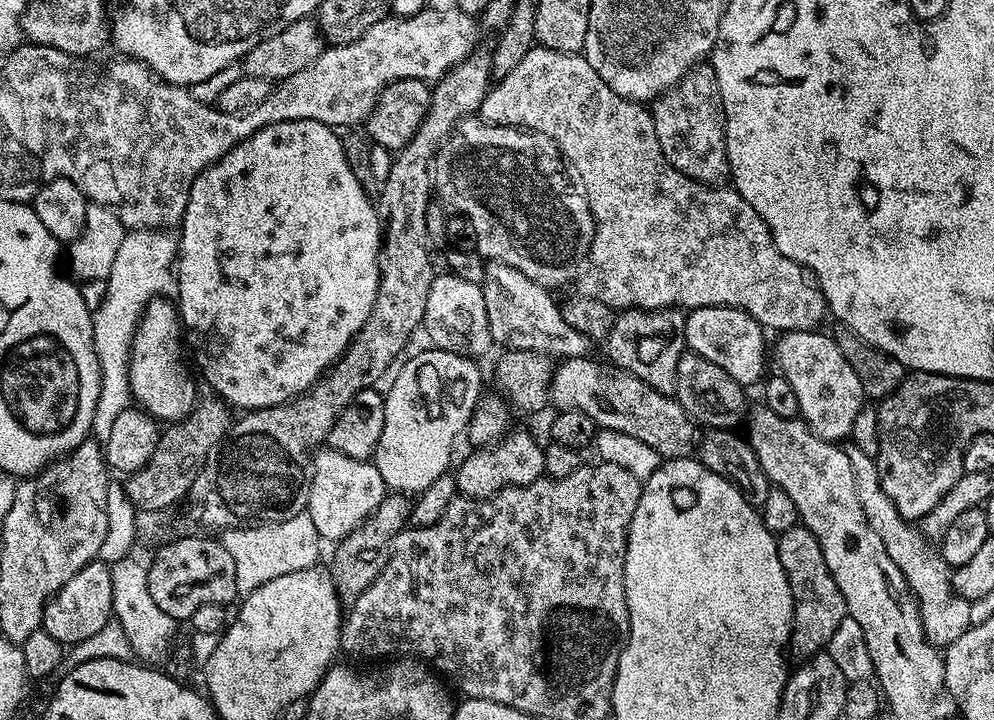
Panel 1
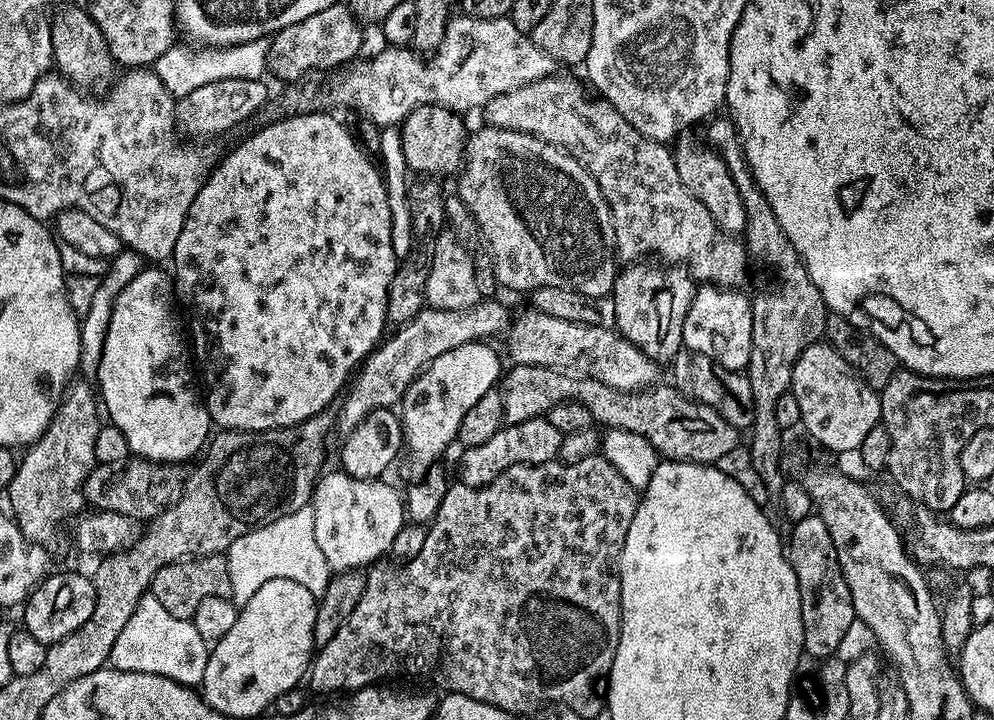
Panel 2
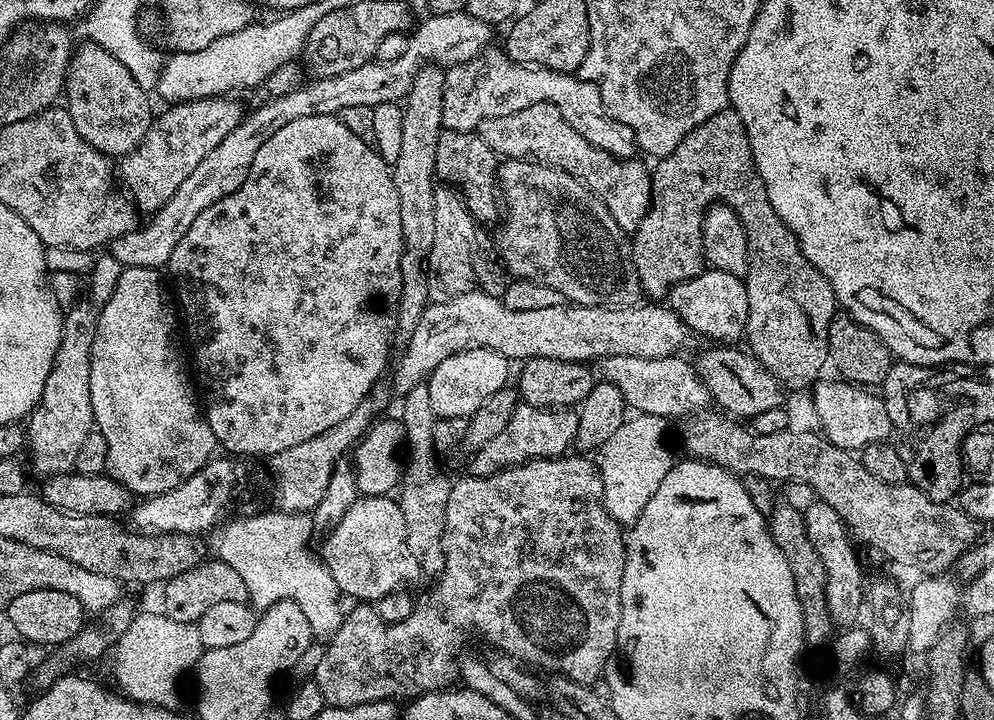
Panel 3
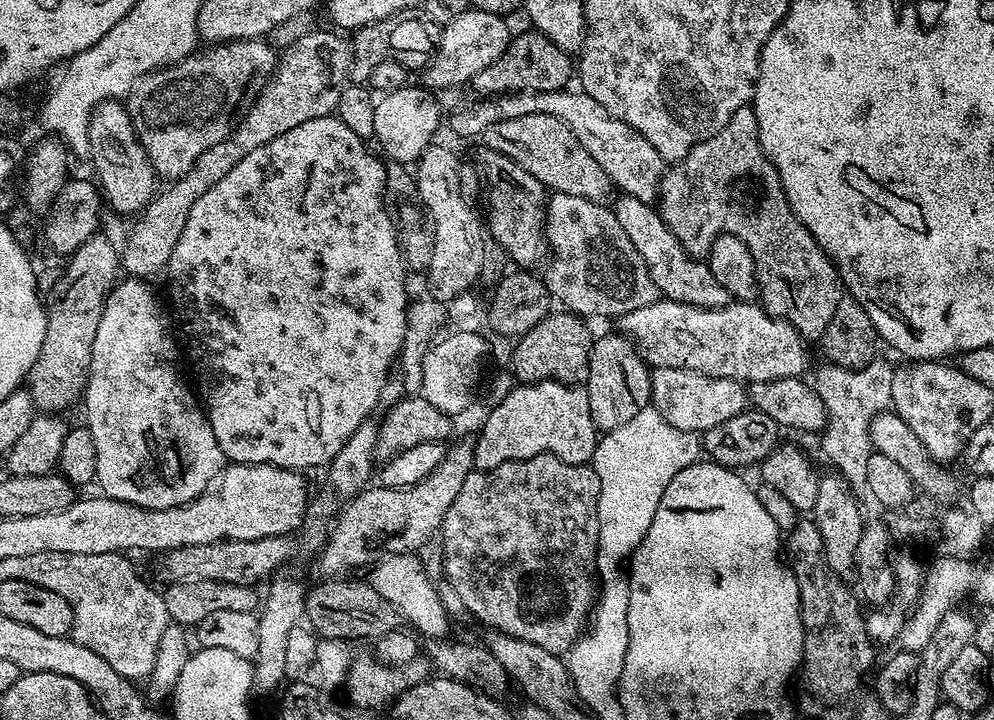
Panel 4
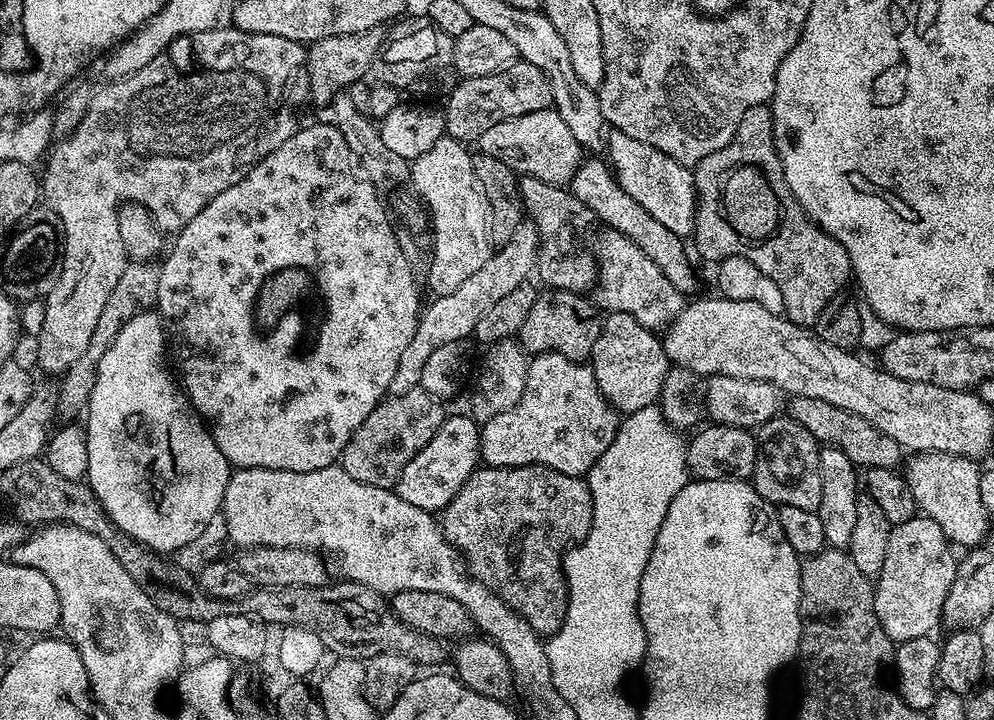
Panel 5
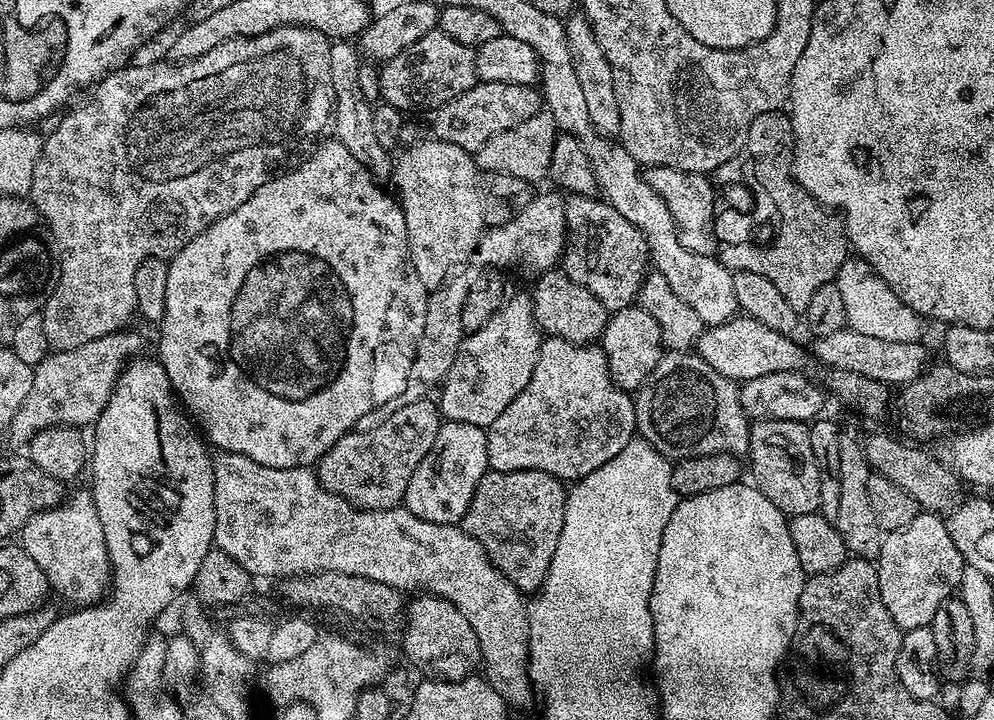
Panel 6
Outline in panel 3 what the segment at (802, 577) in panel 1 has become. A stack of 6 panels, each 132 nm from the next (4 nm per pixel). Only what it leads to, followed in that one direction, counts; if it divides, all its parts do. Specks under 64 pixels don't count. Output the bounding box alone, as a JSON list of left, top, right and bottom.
[804,500,866,626]

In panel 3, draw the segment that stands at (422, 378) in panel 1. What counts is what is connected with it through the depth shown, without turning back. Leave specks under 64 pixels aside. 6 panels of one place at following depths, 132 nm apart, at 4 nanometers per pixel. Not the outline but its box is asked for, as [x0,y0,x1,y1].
[426,348,510,416]

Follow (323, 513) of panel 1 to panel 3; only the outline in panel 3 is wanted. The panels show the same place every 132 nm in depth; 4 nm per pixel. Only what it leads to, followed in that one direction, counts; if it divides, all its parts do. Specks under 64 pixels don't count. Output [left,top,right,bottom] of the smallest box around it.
[322,495,422,602]

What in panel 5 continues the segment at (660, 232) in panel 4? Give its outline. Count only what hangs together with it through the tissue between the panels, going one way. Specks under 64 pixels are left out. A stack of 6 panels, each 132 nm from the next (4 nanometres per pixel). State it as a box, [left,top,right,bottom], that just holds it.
[570,159,696,294]

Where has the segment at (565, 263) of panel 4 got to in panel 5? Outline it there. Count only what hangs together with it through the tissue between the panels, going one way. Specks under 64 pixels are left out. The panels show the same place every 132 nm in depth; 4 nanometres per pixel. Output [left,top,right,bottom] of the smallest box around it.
[594,230,686,330]

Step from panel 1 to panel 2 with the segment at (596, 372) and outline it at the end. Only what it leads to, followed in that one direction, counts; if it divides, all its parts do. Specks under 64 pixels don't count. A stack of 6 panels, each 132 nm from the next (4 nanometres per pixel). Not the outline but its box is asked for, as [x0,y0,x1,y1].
[502,363,741,466]

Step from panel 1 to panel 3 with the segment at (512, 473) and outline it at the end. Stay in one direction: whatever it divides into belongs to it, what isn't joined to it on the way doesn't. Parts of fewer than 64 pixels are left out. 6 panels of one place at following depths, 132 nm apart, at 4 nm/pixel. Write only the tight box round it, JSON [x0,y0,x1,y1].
[466,403,578,476]

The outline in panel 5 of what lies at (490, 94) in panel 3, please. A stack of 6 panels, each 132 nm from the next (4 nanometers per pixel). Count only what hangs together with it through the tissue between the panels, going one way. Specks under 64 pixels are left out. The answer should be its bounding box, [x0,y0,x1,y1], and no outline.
[606,131,696,238]

